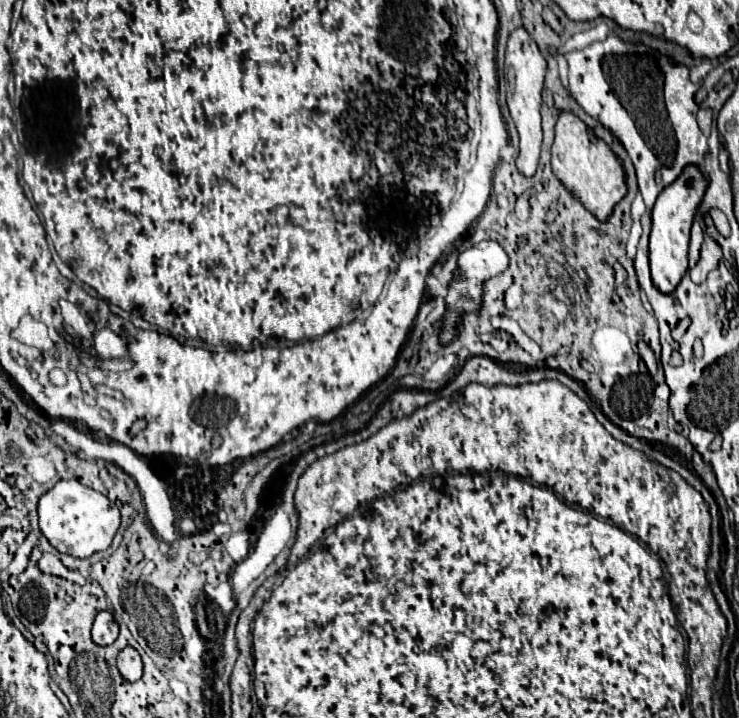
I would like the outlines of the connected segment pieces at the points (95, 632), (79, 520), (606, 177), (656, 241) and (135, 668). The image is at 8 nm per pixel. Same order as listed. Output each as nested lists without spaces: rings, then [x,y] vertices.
[[[100,611],[96,615],[94,627],[92,627],[92,639],[96,645],[112,645],[118,637],[118,623],[114,617],[106,611]]]
[[[58,481],[38,501],[38,521],[42,535],[60,553],[72,557],[90,557],[106,551],[120,527],[120,511],[102,493],[80,485],[78,481]]]
[[[562,109],[556,121],[556,139],[552,145],[552,171],[598,219],[606,219],[612,213],[614,205],[628,191],[622,159],[618,159],[618,155],[602,139],[598,139],[586,127],[586,123],[576,117],[576,113],[568,109]]]
[[[696,165],[686,167],[694,179],[676,179],[672,185],[664,187],[652,209],[652,233],[650,233],[650,269],[652,281],[662,293],[670,293],[680,283],[682,275],[688,271],[688,243],[694,215],[706,195],[708,175],[704,175]]]
[[[126,647],[118,653],[118,671],[130,683],[142,677],[142,659],[134,647]]]

